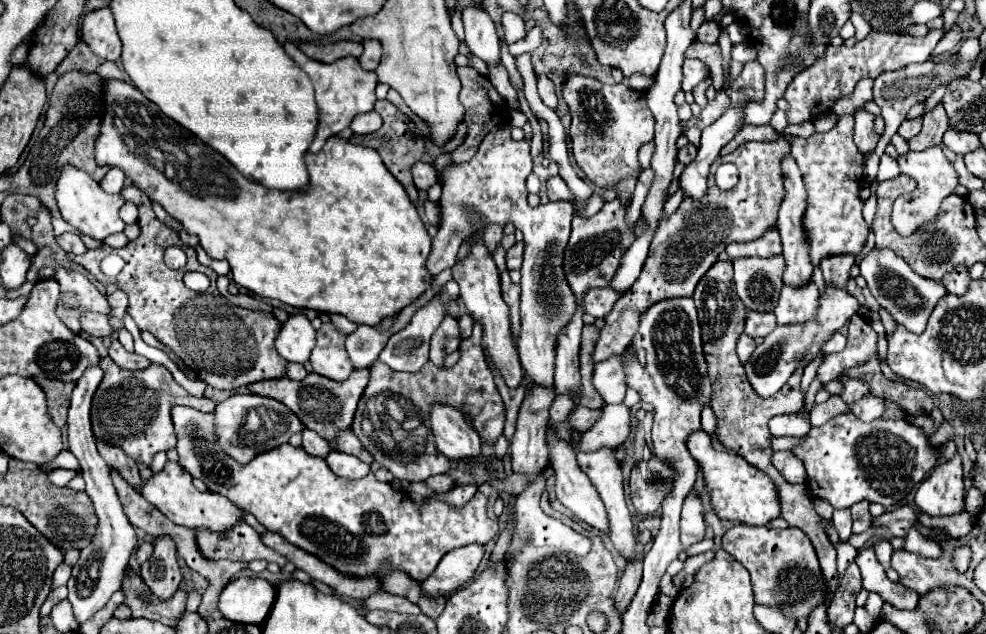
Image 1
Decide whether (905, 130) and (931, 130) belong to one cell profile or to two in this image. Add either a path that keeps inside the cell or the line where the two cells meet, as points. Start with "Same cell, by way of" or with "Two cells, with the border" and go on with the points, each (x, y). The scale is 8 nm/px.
Two cells, with the border (908, 141), (912, 139), (912, 137), (918, 135), (918, 133), (920, 133), (920, 131), (922, 130), (924, 120), (923, 115)

